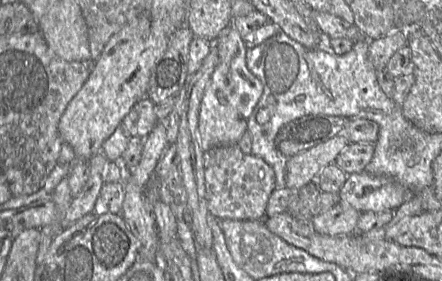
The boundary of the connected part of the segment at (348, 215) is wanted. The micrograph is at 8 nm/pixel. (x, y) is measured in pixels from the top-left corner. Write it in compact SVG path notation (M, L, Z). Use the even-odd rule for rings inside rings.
M338 203L311 219L314 230L321 235L347 236L356 232L361 213L348 203Z

